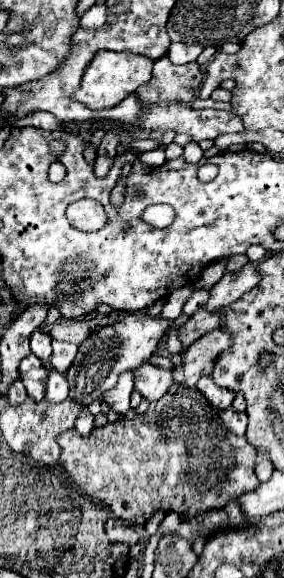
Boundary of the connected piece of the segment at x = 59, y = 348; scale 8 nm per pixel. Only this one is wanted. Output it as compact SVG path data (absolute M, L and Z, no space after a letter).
M53 341L53 355L51 355L51 365L65 373L69 369L69 365L73 363L77 355L77 347L73 343L67 343L67 341Z

